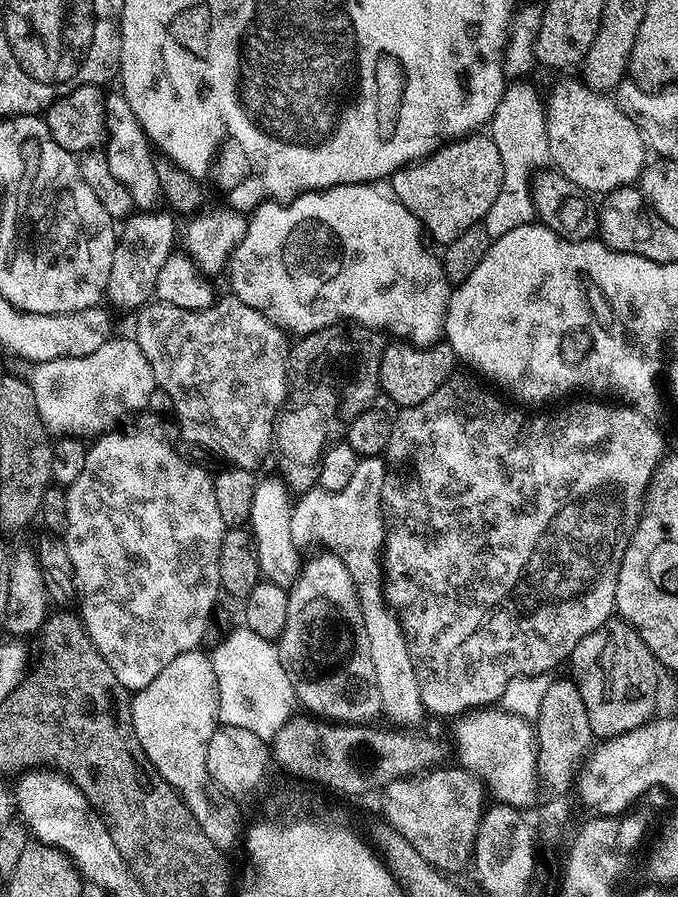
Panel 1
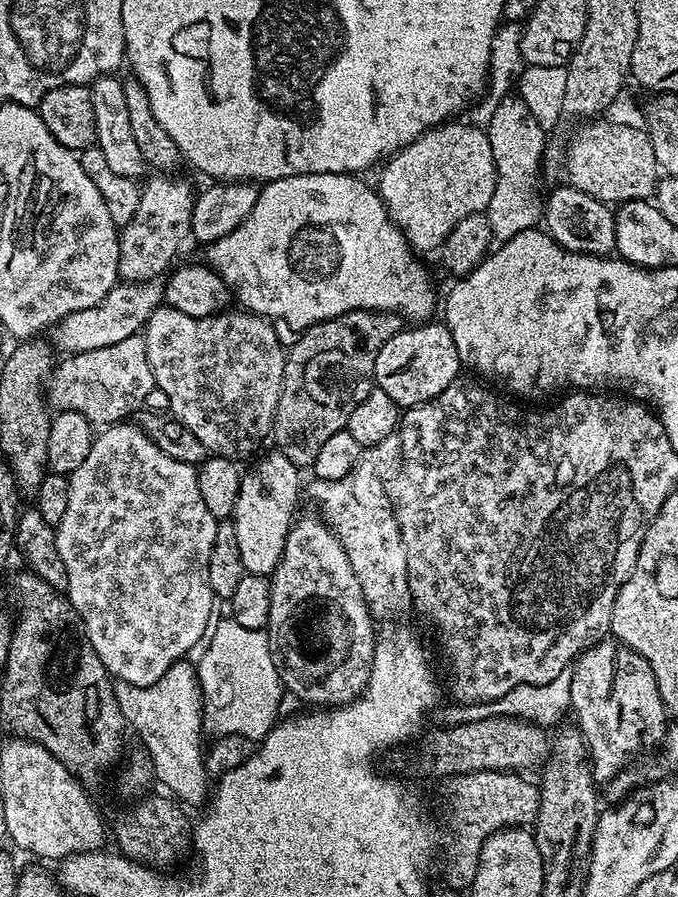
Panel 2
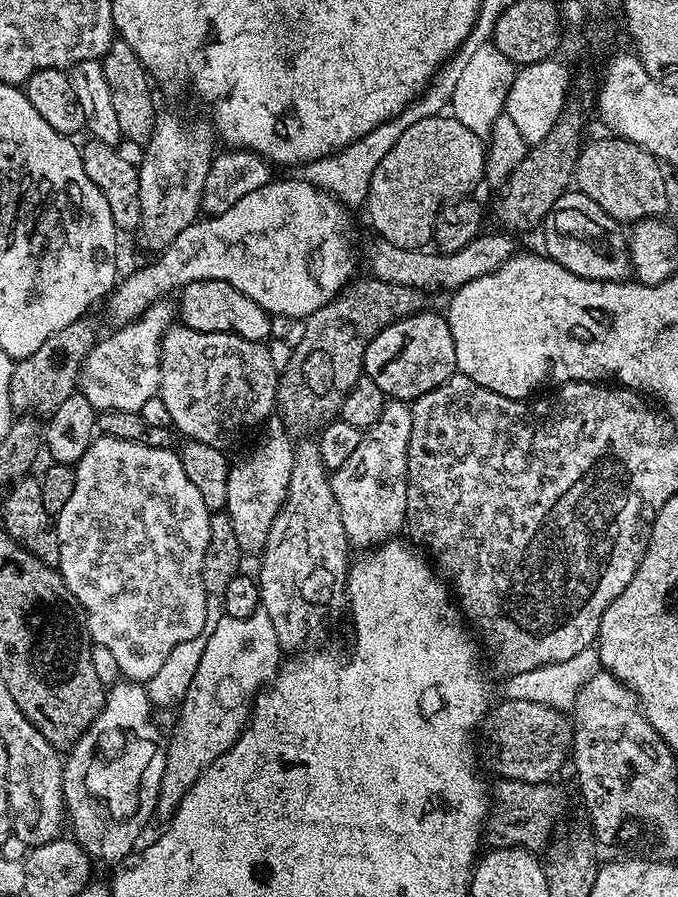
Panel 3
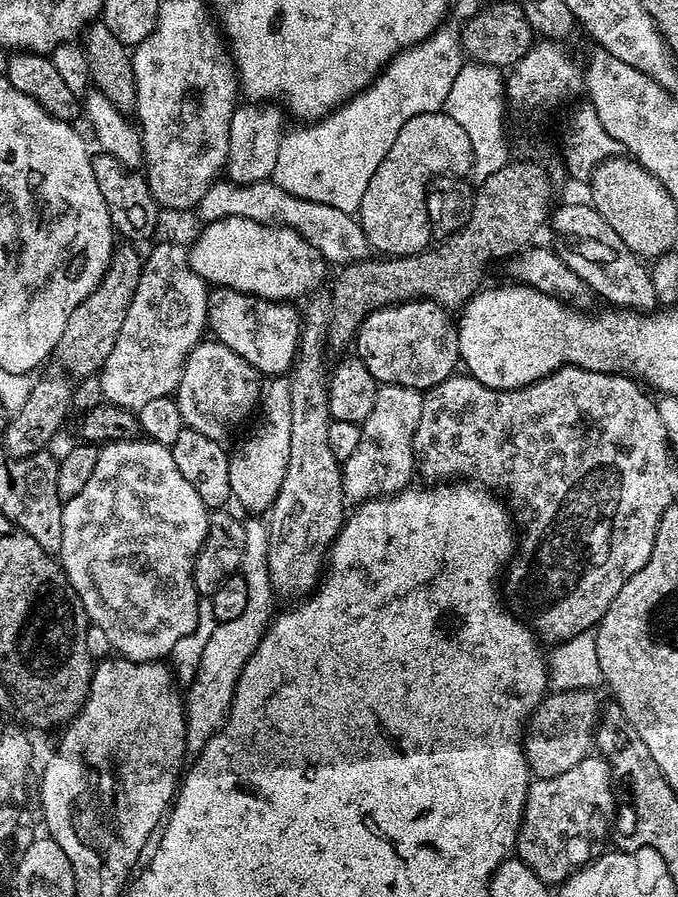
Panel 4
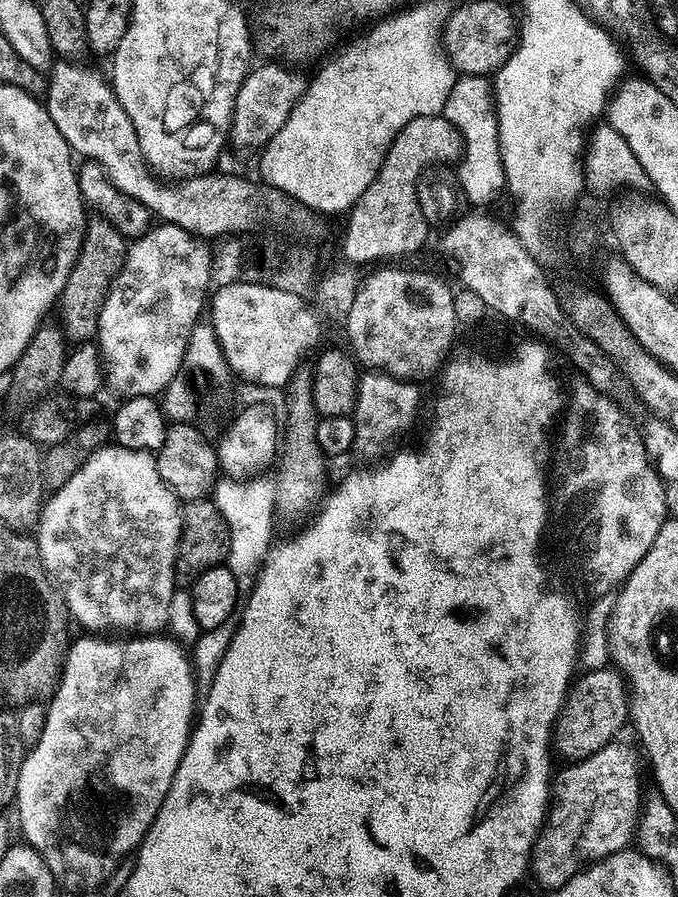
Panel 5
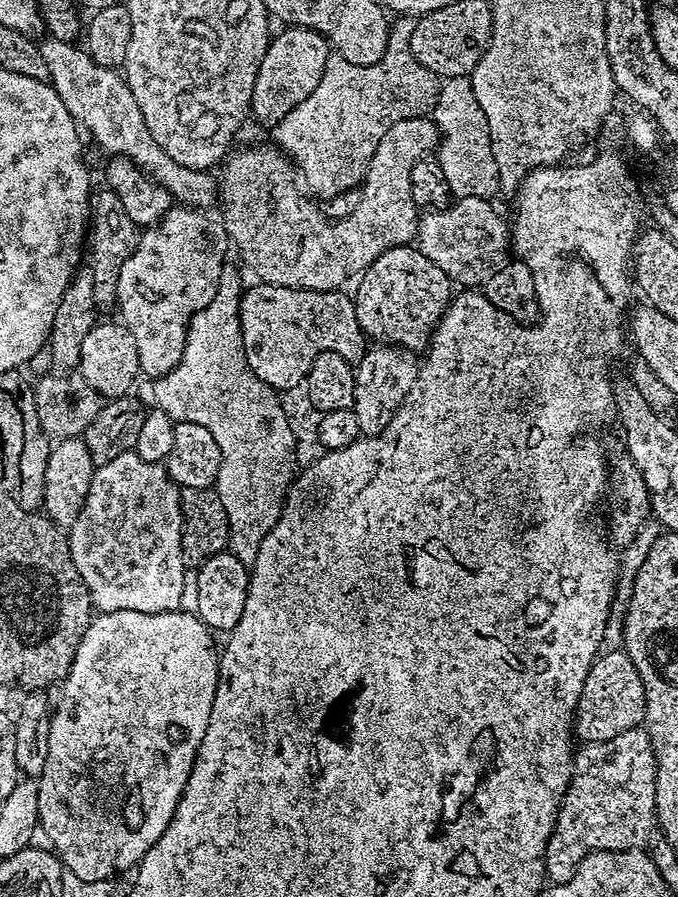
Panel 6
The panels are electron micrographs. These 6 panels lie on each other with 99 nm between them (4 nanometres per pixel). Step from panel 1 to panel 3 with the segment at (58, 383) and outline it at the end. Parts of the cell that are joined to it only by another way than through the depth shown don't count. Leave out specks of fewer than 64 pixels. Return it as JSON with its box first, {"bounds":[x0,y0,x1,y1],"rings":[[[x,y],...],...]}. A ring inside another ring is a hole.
{"bounds":[78,299,178,413],"rings":[[[167,299],[159,300],[157,304],[152,304],[150,310],[146,310],[138,320],[132,320],[129,324],[117,327],[116,332],[112,332],[108,337],[97,339],[95,346],[88,357],[84,360],[84,365],[80,371],[78,381],[78,392],[85,396],[93,408],[101,413],[108,411],[134,411],[140,413],[142,406],[149,400],[157,396],[160,390],[160,347],[162,338],[173,327],[177,319],[178,312],[175,307],[168,305]]]}

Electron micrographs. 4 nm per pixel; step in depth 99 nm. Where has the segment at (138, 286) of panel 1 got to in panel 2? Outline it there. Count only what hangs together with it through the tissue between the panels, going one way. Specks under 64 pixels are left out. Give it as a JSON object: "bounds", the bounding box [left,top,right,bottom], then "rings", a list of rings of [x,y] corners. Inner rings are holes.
{"bounds":[118,174,194,284],"rings":[[[152,174],[148,181],[143,181],[140,190],[138,211],[126,227],[119,229],[120,245],[118,246],[118,277],[129,284],[137,284],[140,280],[152,280],[161,277],[173,267],[172,259],[176,251],[189,239],[192,230],[192,201],[194,191],[184,180],[179,180],[176,174]]]}

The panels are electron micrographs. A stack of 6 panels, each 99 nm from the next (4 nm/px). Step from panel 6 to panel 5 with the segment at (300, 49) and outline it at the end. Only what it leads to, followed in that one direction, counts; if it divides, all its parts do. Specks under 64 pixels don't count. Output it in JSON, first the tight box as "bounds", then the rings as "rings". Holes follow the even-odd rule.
{"bounds":[230,62,305,152],"rings":[[[264,62],[261,68],[253,67],[238,90],[238,98],[232,111],[232,130],[230,133],[231,147],[240,152],[252,152],[255,148],[264,150],[271,143],[278,130],[290,118],[294,106],[304,95],[305,77],[296,72],[290,72],[289,67],[278,62]]]}

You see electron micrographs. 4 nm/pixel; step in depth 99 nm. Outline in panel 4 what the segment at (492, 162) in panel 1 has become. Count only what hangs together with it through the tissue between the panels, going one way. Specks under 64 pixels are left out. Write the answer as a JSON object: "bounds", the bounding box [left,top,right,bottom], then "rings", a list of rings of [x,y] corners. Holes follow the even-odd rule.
{"bounds":[358,110,472,258],"rings":[[[444,110],[410,118],[410,122],[398,130],[398,138],[394,138],[390,154],[386,154],[382,166],[374,170],[374,178],[370,178],[366,194],[362,194],[358,219],[369,245],[388,258],[423,252],[430,244],[426,210],[428,185],[437,176],[463,177],[471,173],[472,161],[469,134]]]}

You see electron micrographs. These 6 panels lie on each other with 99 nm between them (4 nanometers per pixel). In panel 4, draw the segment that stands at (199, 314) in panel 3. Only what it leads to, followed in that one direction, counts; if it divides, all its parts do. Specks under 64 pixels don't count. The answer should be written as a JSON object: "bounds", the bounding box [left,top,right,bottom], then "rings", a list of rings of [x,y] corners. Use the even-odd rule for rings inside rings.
{"bounds":[208,287,302,377],"rings":[[[213,287],[208,294],[208,328],[211,335],[221,344],[230,346],[234,354],[246,358],[257,372],[265,377],[283,377],[291,369],[296,353],[300,347],[300,331],[302,329],[302,316],[295,312],[293,305],[278,300],[263,300],[260,296],[251,296],[233,288]]]}

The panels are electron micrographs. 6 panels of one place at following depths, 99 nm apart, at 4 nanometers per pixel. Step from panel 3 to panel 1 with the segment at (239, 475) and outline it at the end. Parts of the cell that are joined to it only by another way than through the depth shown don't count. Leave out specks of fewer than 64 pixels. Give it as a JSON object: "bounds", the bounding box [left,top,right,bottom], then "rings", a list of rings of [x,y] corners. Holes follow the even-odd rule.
{"bounds":[248,479,302,589],"rings":[[[261,479],[255,488],[248,523],[261,575],[269,583],[280,585],[285,589],[292,586],[302,567],[301,551],[290,538],[291,505],[291,495],[282,480]]]}

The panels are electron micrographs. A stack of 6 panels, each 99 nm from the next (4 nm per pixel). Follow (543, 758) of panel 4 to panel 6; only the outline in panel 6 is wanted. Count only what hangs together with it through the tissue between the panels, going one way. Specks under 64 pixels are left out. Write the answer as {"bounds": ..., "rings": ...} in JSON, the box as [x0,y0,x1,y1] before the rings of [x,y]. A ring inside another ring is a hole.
{"bounds":[574,652,648,744],"rings":[[[606,652],[597,655],[590,666],[582,686],[580,705],[576,708],[574,736],[584,744],[606,742],[610,738],[618,738],[618,734],[626,734],[626,730],[641,727],[648,708],[644,683],[627,652]]]}

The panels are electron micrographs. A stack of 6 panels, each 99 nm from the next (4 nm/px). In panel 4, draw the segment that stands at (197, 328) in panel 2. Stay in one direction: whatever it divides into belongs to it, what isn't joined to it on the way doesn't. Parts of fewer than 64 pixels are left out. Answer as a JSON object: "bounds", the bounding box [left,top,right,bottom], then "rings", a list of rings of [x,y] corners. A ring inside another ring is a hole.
{"bounds":[174,338,262,441],"rings":[[[208,338],[197,344],[186,358],[174,399],[178,402],[178,411],[184,419],[184,427],[198,430],[198,434],[206,434],[206,438],[223,441],[224,436],[230,435],[252,411],[257,411],[262,400],[262,376],[250,362],[246,362],[246,358],[234,354],[230,346],[221,344],[215,338]]]}

